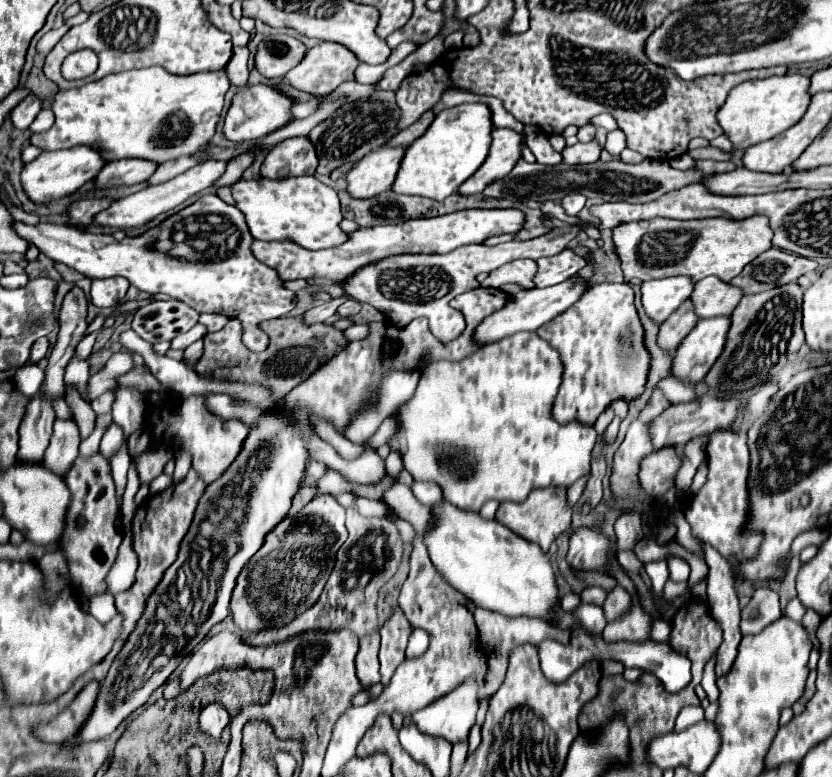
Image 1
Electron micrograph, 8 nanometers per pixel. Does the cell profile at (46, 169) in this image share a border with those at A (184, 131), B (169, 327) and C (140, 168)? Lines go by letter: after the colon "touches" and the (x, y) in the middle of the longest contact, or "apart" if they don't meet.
A: touches (78, 146)
B: apart
C: touches (98, 172)

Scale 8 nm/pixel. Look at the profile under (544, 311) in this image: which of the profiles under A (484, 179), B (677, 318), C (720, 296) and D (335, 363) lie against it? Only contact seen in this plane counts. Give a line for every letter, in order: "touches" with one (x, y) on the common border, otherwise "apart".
A: apart
B: apart
C: apart
D: touches (484, 318)

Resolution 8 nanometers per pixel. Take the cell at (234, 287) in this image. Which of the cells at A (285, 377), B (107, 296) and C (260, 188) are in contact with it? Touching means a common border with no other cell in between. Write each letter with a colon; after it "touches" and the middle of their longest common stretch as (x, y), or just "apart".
A: touches (261, 328)
B: touches (113, 276)
C: touches (245, 220)

